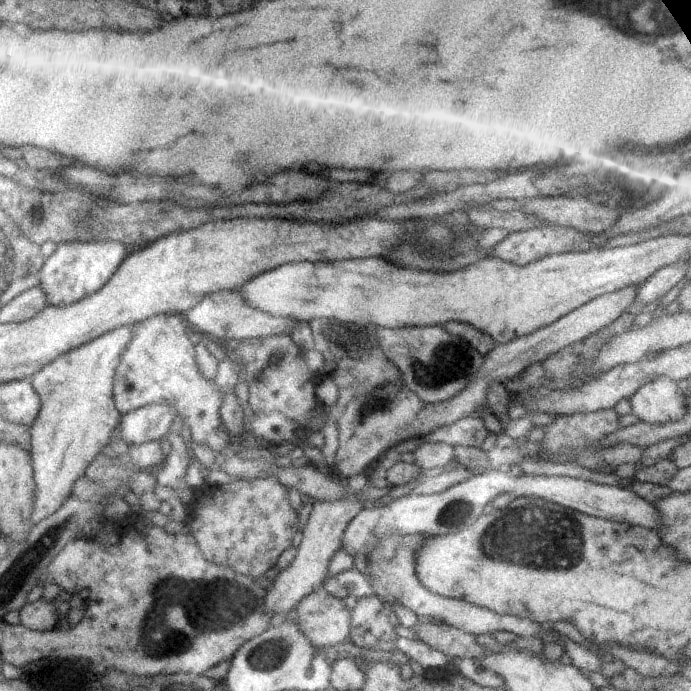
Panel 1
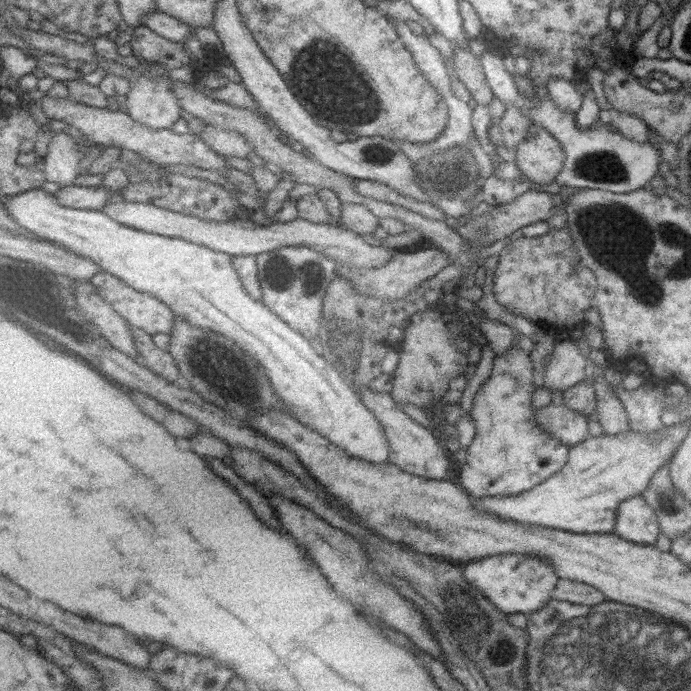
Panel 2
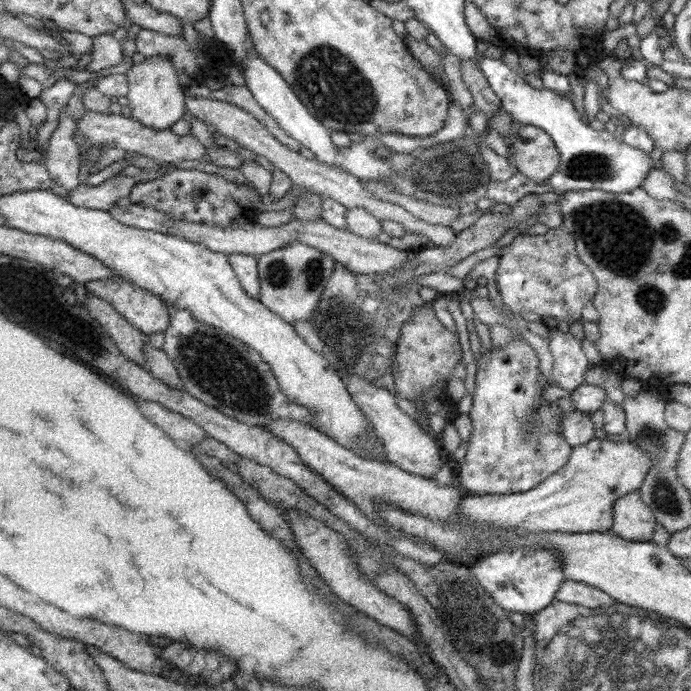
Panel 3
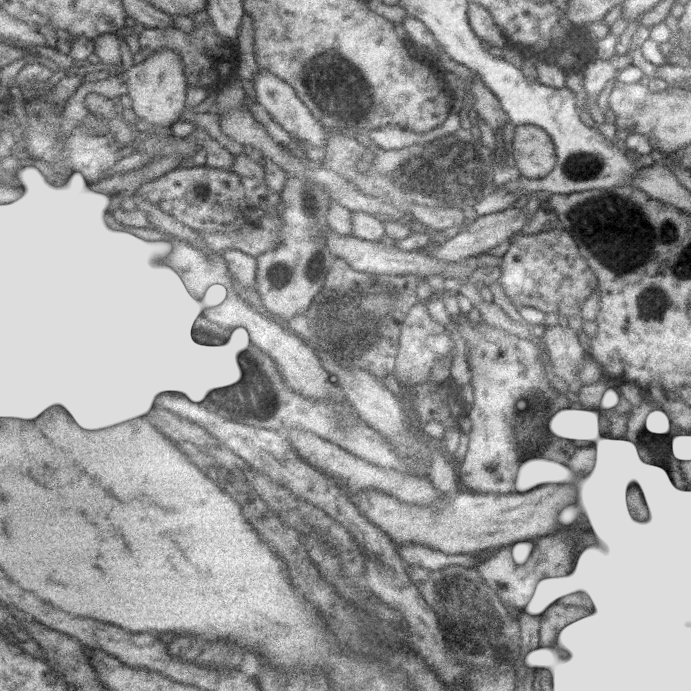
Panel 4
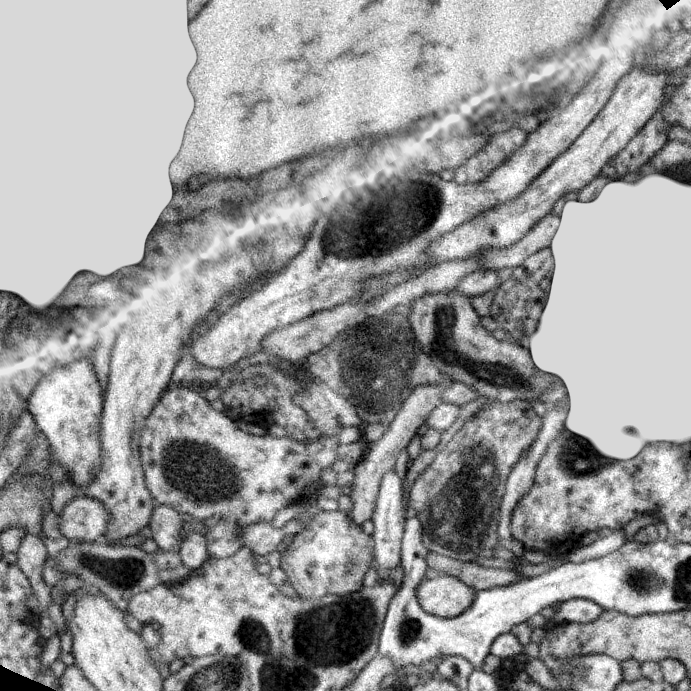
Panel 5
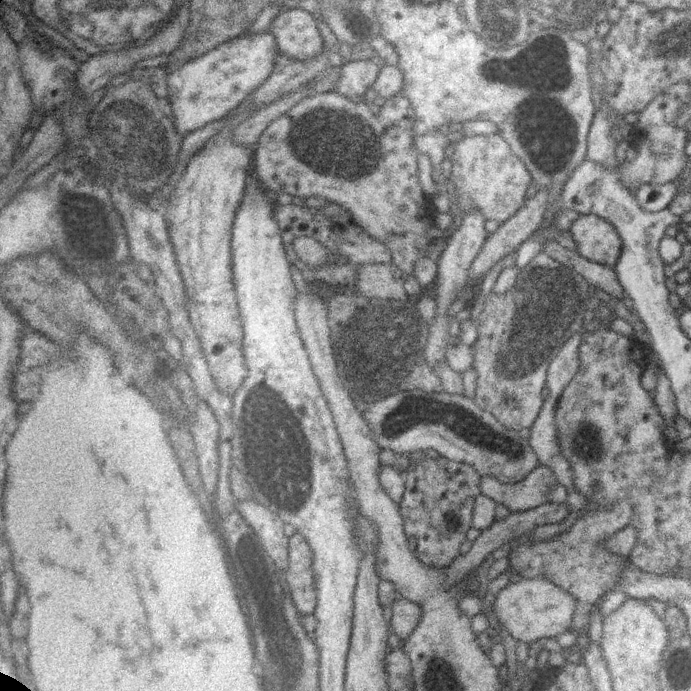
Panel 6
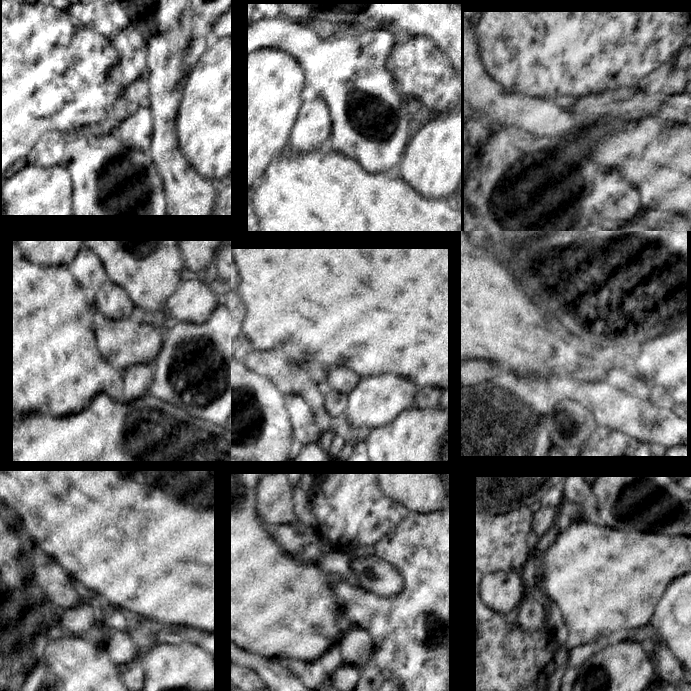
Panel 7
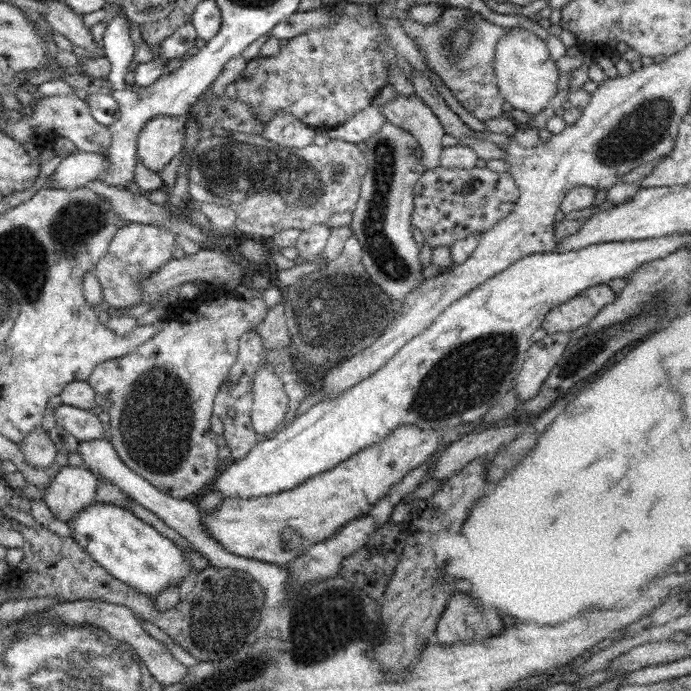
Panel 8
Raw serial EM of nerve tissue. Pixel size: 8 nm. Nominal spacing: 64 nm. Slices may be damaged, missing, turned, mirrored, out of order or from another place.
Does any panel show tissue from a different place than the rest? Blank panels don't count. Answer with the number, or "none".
7

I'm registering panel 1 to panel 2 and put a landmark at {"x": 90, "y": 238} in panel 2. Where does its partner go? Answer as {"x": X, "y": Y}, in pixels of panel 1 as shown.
{"x": 620, "y": 264}

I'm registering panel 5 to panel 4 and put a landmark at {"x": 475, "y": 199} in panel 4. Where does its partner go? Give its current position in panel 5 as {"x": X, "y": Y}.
{"x": 426, "y": 523}

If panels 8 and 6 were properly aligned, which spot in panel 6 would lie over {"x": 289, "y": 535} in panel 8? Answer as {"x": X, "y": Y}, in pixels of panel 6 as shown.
{"x": 185, "y": 229}

